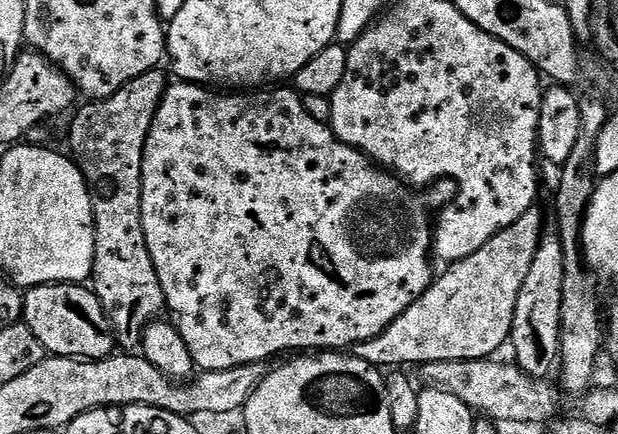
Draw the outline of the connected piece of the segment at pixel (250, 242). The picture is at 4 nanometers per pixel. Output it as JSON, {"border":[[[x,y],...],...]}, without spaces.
{"border":[[[175,82],[175,83],[172,83],[172,84],[171,84],[171,85],[170,85],[170,87],[168,87],[168,89],[167,89],[167,93],[166,93],[166,94],[164,94],[164,96],[163,96],[163,101],[162,101],[162,102],[161,102],[161,106],[160,106],[160,107],[159,107],[159,109],[158,109],[158,110],[157,110],[157,114],[156,114],[156,115],[155,115],[155,117],[154,117],[154,118],[153,118],[153,126],[152,126],[152,127],[151,127],[151,129],[150,129],[150,130],[149,130],[149,134],[148,134],[148,135],[147,135],[147,141],[146,141],[146,142],[145,142],[145,146],[144,146],[144,147],[143,147],[143,189],[142,189],[142,190],[141,190],[141,218],[142,218],[142,219],[143,219],[143,229],[144,229],[144,230],[145,230],[145,242],[146,242],[146,243],[147,243],[147,245],[148,245],[148,246],[149,246],[149,254],[150,254],[150,255],[151,255],[151,257],[152,257],[152,258],[153,258],[153,266],[154,266],[154,267],[155,267],[155,269],[156,269],[156,270],[157,270],[157,278],[158,278],[158,279],[159,279],[159,281],[160,281],[160,282],[161,282],[161,290],[162,290],[162,291],[163,291],[163,302],[164,302],[164,305],[165,305],[165,308],[166,308],[166,311],[167,311],[167,312],[168,312],[168,313],[169,313],[169,319],[170,319],[170,321],[171,321],[171,323],[172,323],[172,324],[174,324],[174,326],[175,326],[175,329],[177,329],[177,331],[179,331],[179,333],[180,333],[180,334],[181,334],[181,338],[185,338],[185,346],[189,346],[189,354],[193,354],[193,362],[194,362],[194,363],[195,363],[195,366],[196,366],[196,369],[199,369],[199,370],[202,370],[202,371],[205,371],[205,372],[216,372],[216,371],[217,371],[217,370],[229,370],[229,369],[230,369],[230,368],[236,368],[236,367],[237,367],[237,366],[245,366],[245,365],[246,365],[246,364],[262,364],[262,363],[264,363],[264,362],[267,362],[267,361],[270,361],[270,359],[269,359],[269,358],[270,358],[270,356],[275,356],[275,355],[277,355],[277,354],[278,354],[278,352],[291,352],[291,353],[287,353],[287,354],[295,354],[295,353],[298,353],[298,352],[299,352],[299,351],[300,351],[300,350],[351,350],[351,349],[354,349],[354,347],[355,347],[355,345],[356,345],[356,344],[360,344],[360,343],[361,343],[361,342],[365,342],[365,341],[366,341],[366,340],[368,340],[368,339],[369,339],[369,338],[377,338],[377,334],[381,334],[381,333],[382,333],[382,332],[383,332],[383,331],[385,331],[385,330],[386,330],[386,329],[387,329],[387,327],[389,327],[389,326],[390,326],[390,325],[391,325],[391,324],[392,324],[392,322],[393,322],[393,321],[395,321],[395,319],[397,319],[397,317],[399,317],[399,316],[400,316],[400,315],[401,315],[401,314],[405,314],[405,310],[409,310],[409,306],[413,306],[413,302],[417,302],[417,298],[421,298],[421,294],[425,294],[425,290],[426,290],[426,289],[427,289],[427,288],[428,288],[428,286],[430,286],[430,284],[431,284],[431,282],[432,282],[432,279],[433,279],[433,271],[432,271],[432,272],[431,272],[431,264],[432,264],[432,265],[433,265],[433,260],[432,260],[432,256],[433,256],[433,212],[432,212],[432,216],[431,216],[431,212],[430,212],[430,210],[429,210],[429,209],[427,209],[427,204],[426,204],[426,202],[425,202],[425,201],[423,201],[423,200],[422,200],[422,198],[421,198],[421,197],[419,197],[419,196],[418,196],[418,194],[417,194],[417,193],[415,193],[415,192],[418,192],[418,191],[415,191],[415,190],[412,190],[412,189],[411,189],[411,188],[410,188],[410,187],[408,187],[408,185],[407,185],[407,184],[406,184],[406,183],[404,183],[404,181],[403,181],[403,180],[402,180],[402,179],[400,179],[400,177],[398,177],[398,176],[396,176],[396,175],[395,175],[395,173],[393,173],[393,172],[389,172],[389,171],[387,171],[387,169],[386,169],[386,168],[384,168],[384,167],[382,167],[382,166],[380,166],[380,165],[378,165],[378,164],[376,164],[376,163],[375,163],[375,161],[374,161],[374,160],[370,160],[370,159],[369,159],[369,158],[368,158],[368,157],[367,157],[367,155],[365,155],[365,153],[363,153],[363,152],[359,152],[359,151],[357,151],[357,150],[356,150],[356,148],[354,148],[354,147],[353,147],[353,146],[349,146],[349,145],[348,145],[348,144],[346,144],[346,143],[345,143],[345,142],[341,142],[341,141],[340,141],[340,140],[338,140],[338,139],[337,139],[337,137],[335,137],[335,134],[334,134],[334,132],[332,132],[332,131],[331,131],[331,129],[330,129],[330,127],[328,127],[328,125],[325,125],[325,124],[322,124],[322,123],[321,123],[321,122],[317,122],[317,120],[316,120],[316,119],[315,119],[315,118],[313,118],[313,117],[310,117],[310,116],[309,116],[309,114],[308,114],[308,113],[307,113],[307,112],[306,112],[306,110],[305,110],[305,106],[304,106],[304,105],[303,105],[303,101],[302,101],[302,99],[301,99],[301,96],[300,96],[300,93],[298,93],[298,92],[296,92],[296,91],[294,91],[294,90],[292,90],[292,89],[291,89],[291,88],[290,88],[290,87],[287,87],[287,86],[275,86],[275,87],[272,87],[272,88],[271,88],[271,89],[270,89],[270,90],[255,90],[255,91],[252,91],[252,92],[251,92],[251,93],[250,93],[250,94],[227,94],[227,95],[231,95],[231,96],[222,96],[222,94],[221,94],[221,93],[219,93],[219,92],[222,92],[222,91],[219,91],[219,90],[212,90],[212,89],[211,89],[211,88],[210,88],[210,87],[207,87],[207,86],[200,86],[200,85],[197,85],[197,84],[189,84],[189,83],[186,83],[186,82]]]}

